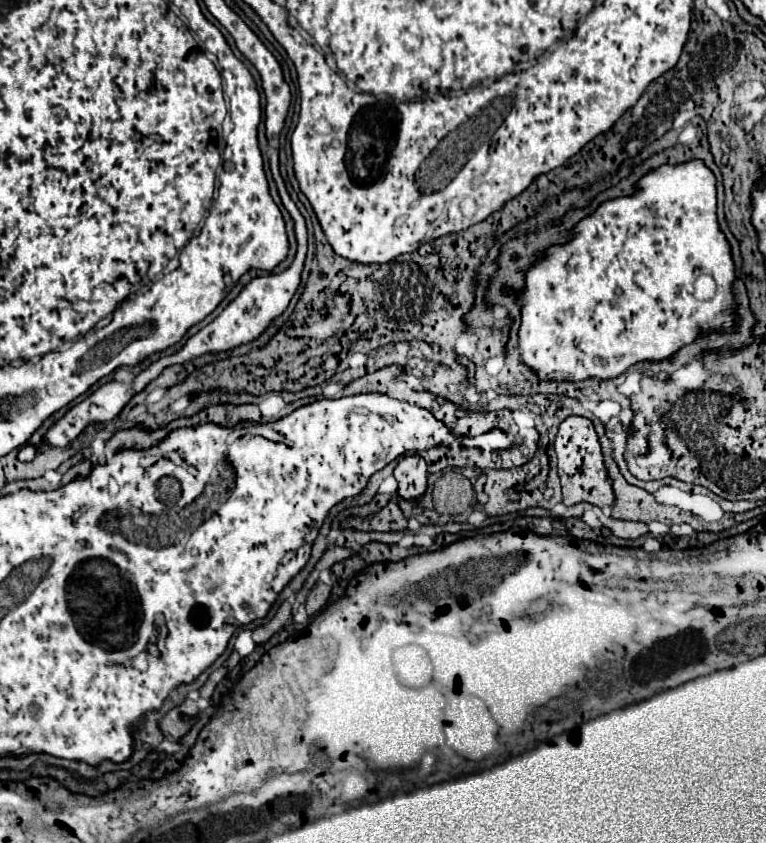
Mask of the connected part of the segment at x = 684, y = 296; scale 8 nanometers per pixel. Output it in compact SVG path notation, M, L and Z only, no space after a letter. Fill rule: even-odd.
M693 160L687 164L679 164L679 166L659 166L657 170L649 172L639 184L637 184L639 192L635 196L627 196L627 198L617 198L617 200L609 200L603 202L597 212L585 220L581 220L575 226L575 236L569 244L565 246L553 246L545 252L545 258L541 262L537 262L529 272L527 272L527 286L521 294L521 328L519 328L519 348L521 348L521 358L523 362L533 368L537 372L537 376L541 380L583 380L589 376L597 376L597 378L615 378L619 374L623 374L631 364L643 362L643 360L665 360L669 358L673 352L677 352L681 346L693 342L693 338L701 332L701 330L711 330L711 328L731 328L733 322L733 294L731 294L731 282L733 282L733 260L729 254L729 244L725 242L725 236L719 230L717 224L717 200L715 200L715 176L711 174L711 170L707 170L703 166L703 162ZM701 274L709 274L715 278L717 284L717 292L713 300L701 302L697 298L693 298L693 282L701 276Z

